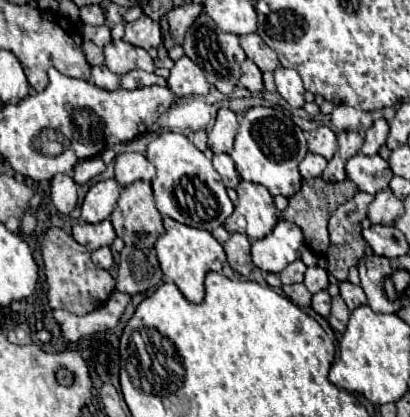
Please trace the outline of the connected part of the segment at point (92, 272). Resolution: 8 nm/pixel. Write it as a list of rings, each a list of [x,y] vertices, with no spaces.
[[[50,229],[42,241],[42,255],[44,255],[44,271],[48,283],[48,305],[50,311],[64,309],[74,315],[86,315],[106,303],[106,299],[114,291],[114,277],[96,267],[90,259],[90,251],[78,245],[72,235],[62,229]]]

